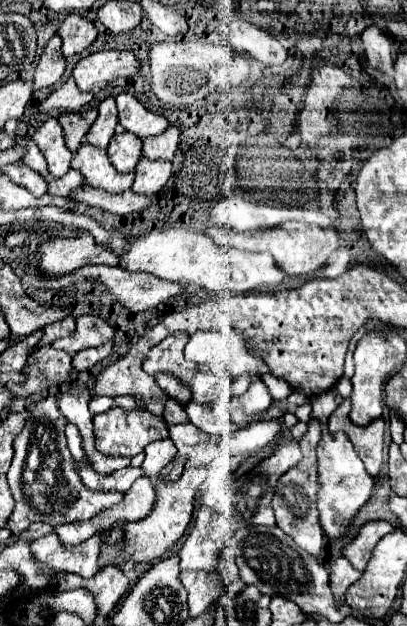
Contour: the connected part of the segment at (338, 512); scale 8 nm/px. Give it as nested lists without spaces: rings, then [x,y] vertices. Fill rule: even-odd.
[[[331,389],[329,393],[321,393],[313,397],[313,413],[311,419],[321,421],[321,441],[317,445],[317,459],[319,459],[319,493],[317,493],[317,509],[321,515],[323,531],[329,535],[331,541],[337,541],[345,535],[351,519],[357,515],[357,511],[369,501],[373,491],[373,477],[365,471],[363,461],[357,457],[357,451],[353,449],[351,441],[345,433],[329,433],[327,419],[329,415],[343,403],[343,397]]]

